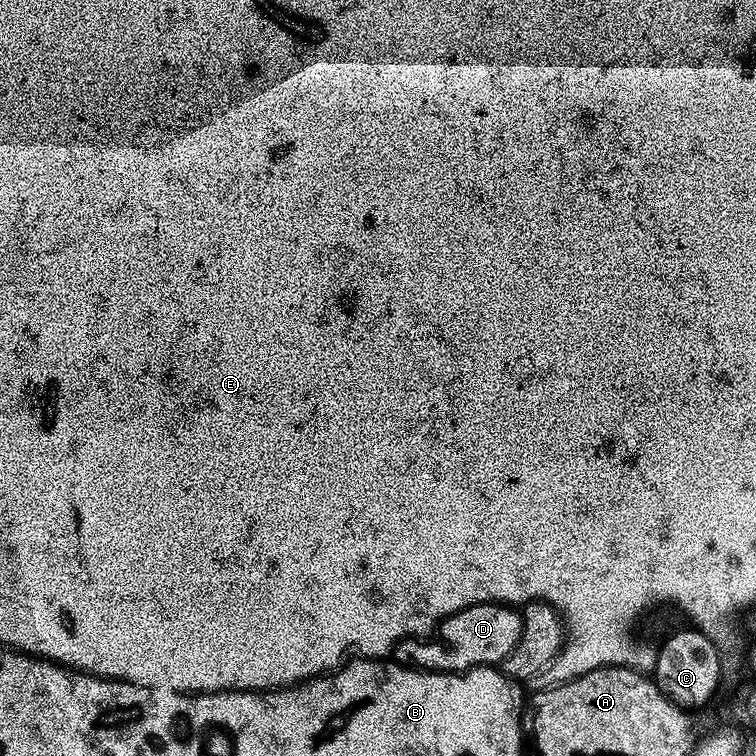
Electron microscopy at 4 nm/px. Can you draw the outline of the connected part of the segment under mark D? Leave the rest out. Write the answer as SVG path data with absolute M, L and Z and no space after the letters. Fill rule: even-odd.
M475 604L450 614L423 638L408 636L405 640L398 641L390 656L397 664L404 664L408 668L422 668L425 672L458 672L463 674L470 668L483 668L503 663L505 657L512 652L520 636L521 613L519 611L505 605Z

